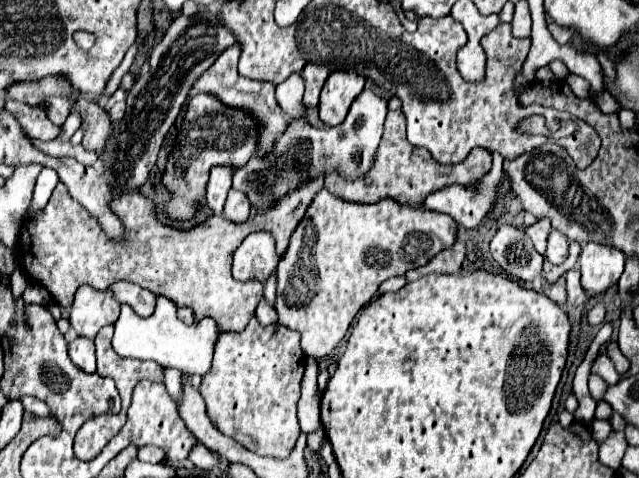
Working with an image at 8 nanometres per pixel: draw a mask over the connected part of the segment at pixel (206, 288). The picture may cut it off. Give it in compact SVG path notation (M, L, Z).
M313 180L313 184L305 184L301 192L285 196L273 212L257 214L241 224L229 222L221 216L207 216L207 220L189 230L163 224L157 216L157 204L139 190L125 192L121 198L115 198L113 210L119 212L121 220L125 220L125 236L129 236L129 244L117 244L109 240L101 232L97 220L69 196L65 184L57 184L47 206L21 228L21 262L27 276L45 286L53 300L63 308L73 304L73 296L83 284L89 284L95 290L107 290L113 282L127 280L157 296L173 300L177 306L191 306L195 320L211 316L221 324L221 328L225 328L225 332L241 332L263 298L263 284L258 280L237 282L231 276L231 256L237 244L241 244L241 240L251 232L265 230L273 234L277 254L283 256L293 230L299 226L321 188L323 180Z

